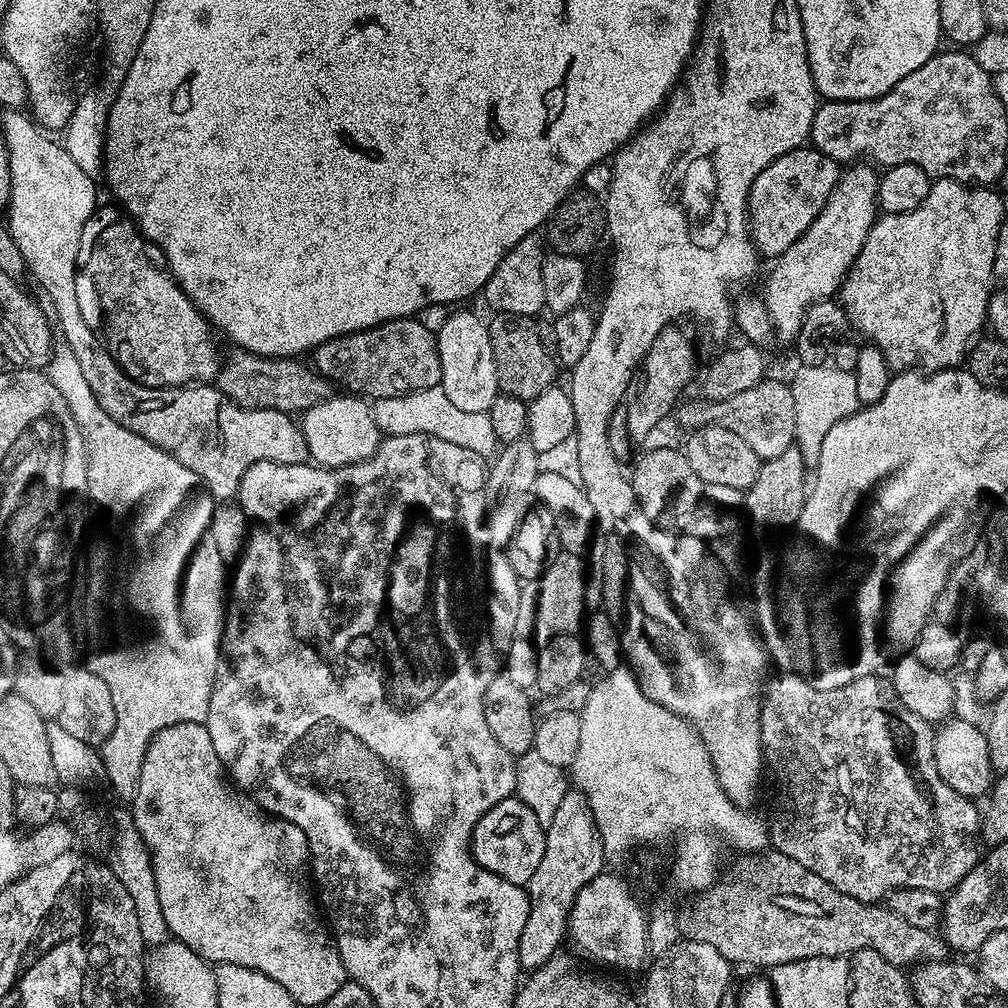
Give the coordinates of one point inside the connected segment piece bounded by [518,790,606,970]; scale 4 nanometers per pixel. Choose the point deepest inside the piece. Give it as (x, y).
(574, 855)

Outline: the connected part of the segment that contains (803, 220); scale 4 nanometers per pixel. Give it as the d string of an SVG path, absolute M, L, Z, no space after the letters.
M801 146L780 156L754 182L748 191L748 227L753 245L761 257L779 258L826 206L834 186L840 181L841 165L811 146Z

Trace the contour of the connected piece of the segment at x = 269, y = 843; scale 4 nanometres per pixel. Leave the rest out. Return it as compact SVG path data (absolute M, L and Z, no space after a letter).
M178 722L171 724L163 728L152 739L144 755L142 774L138 778L136 796L130 801L130 811L132 821L142 834L148 847L148 853L152 855L154 882L158 886L158 902L162 902L162 918L166 918L166 926L175 939L213 965L246 966L250 970L258 970L262 974L266 974L266 978L274 978L274 982L278 982L278 986L282 986L295 998L297 1005L323 1006L330 998L330 994L338 994L338 990L346 982L346 973L340 952L336 949L333 937L330 935L325 921L318 915L318 908L314 903L314 892L310 887L310 857L306 834L302 834L302 830L290 821L281 820L265 812L248 793L241 792L231 779L226 778L224 763L220 761L218 754L214 754L214 742L210 742L207 723Z

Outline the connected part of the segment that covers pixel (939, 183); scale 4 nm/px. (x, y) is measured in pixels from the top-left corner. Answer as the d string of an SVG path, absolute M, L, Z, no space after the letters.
M936 180L926 198L914 210L894 214L889 212L881 215L876 223L868 231L866 242L862 250L856 256L856 261L848 269L848 275L844 277L844 283L838 293L839 303L848 315L848 323L857 333L860 332L871 343L883 352L889 369L892 370L923 370L925 373L940 372L944 368L955 368L965 363L970 345L977 339L978 333L985 327L988 319L988 300L992 297L994 281L994 254L1000 228L1006 222L1004 216L1004 200L999 196L999 191L988 186L969 186L960 184L957 180Z

